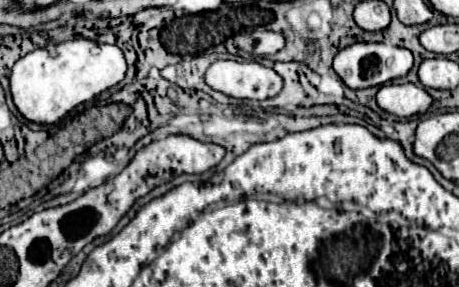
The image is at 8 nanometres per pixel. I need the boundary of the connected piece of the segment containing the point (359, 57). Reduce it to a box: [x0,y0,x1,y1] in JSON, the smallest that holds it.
[333,42,413,88]

